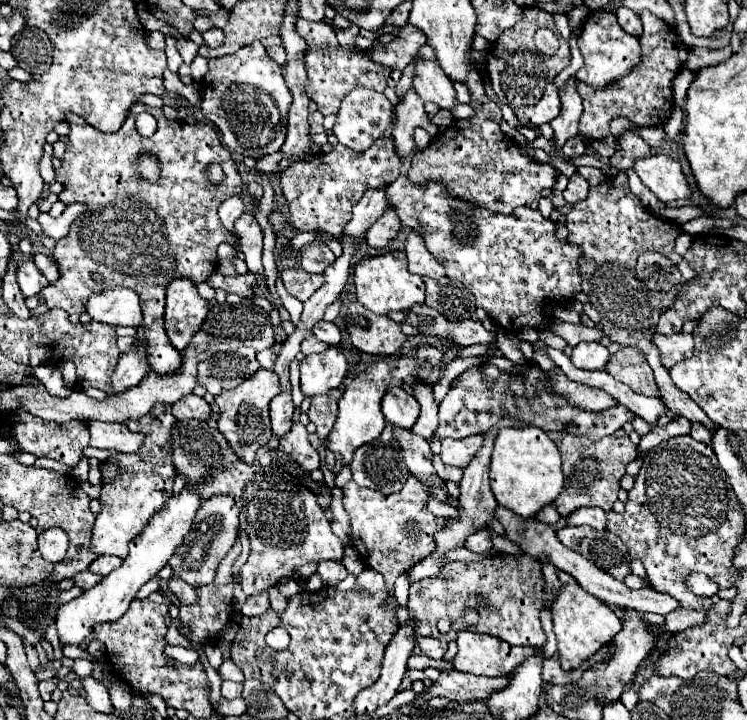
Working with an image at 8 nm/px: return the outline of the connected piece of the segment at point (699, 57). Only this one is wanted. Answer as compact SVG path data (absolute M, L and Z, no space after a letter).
M690 48L690 56L686 62L688 70L698 72L700 68L714 66L720 62L726 62L730 56L730 48L718 48L718 50L708 50L708 48Z

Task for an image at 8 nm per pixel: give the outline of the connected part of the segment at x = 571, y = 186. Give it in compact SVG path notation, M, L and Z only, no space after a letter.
M574 172L570 176L570 180L568 180L566 190L562 192L564 194L564 200L570 202L570 204L576 204L576 202L580 202L580 200L584 200L588 196L588 188L590 188L590 184L586 182L586 178L582 174Z

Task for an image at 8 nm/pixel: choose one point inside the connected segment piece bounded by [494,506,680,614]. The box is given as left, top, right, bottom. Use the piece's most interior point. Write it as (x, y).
(539, 540)

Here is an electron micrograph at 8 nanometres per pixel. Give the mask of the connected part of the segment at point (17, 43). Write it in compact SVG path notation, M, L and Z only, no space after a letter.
M26 26L16 38L12 38L10 54L16 58L18 66L30 74L42 74L52 64L52 44L44 30Z

